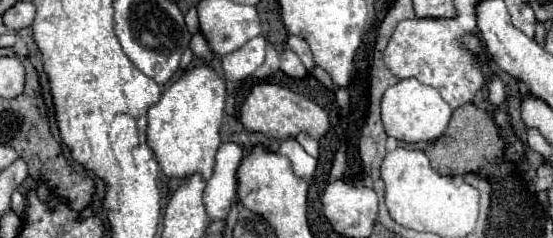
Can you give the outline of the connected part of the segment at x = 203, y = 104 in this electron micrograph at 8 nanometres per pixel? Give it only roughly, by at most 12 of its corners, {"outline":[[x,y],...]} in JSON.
{"outline":[[189,69],[147,111],[163,175],[213,175],[225,83]]}

